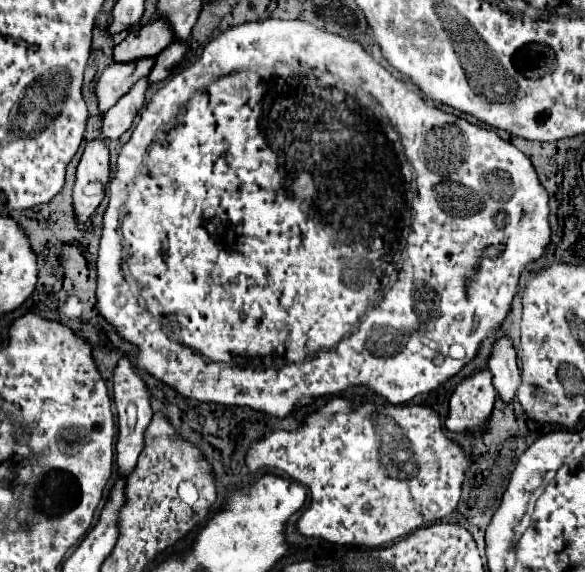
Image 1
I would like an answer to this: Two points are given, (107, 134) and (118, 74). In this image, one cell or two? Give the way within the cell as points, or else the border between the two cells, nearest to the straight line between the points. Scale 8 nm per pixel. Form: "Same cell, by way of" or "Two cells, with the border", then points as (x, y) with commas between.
Two cells, with the border (103, 115), (110, 108), (113, 108), (118, 103), (118, 100), (122, 99), (122, 96), (130, 92), (144, 76), (147, 76)

